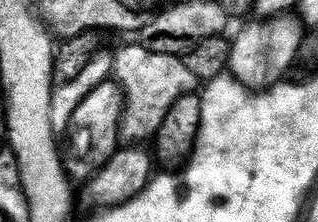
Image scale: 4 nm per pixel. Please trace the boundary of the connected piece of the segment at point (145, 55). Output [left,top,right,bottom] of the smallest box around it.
[113,42,199,146]

